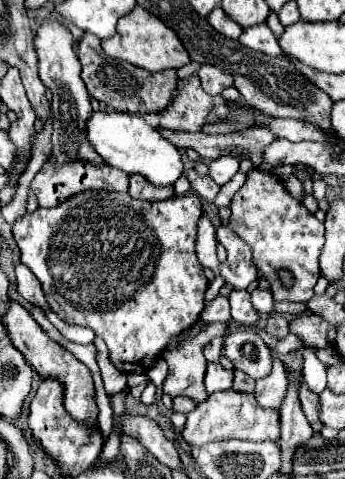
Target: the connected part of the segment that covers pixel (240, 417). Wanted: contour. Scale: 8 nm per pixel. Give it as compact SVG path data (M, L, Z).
M232 389L212 393L204 403L198 403L194 411L188 413L182 437L188 445L204 445L224 439L244 439L244 441L278 441L280 439L280 415L278 411L262 409L256 405L254 395L236 393Z

